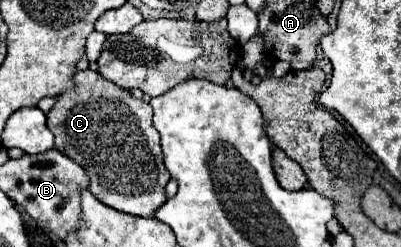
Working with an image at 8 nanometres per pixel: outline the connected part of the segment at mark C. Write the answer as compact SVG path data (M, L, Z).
M92 69L78 71L74 81L76 87L62 93L48 113L56 149L84 167L90 179L88 189L98 201L122 213L154 217L154 211L166 201L164 185L170 175L162 161L160 135L152 125L150 103L134 99Z

